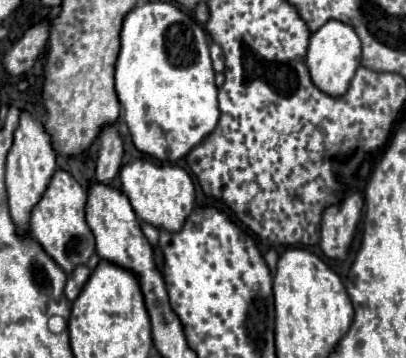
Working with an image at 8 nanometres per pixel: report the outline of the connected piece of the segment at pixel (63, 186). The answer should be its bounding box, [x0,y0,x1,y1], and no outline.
[30,169,94,273]

